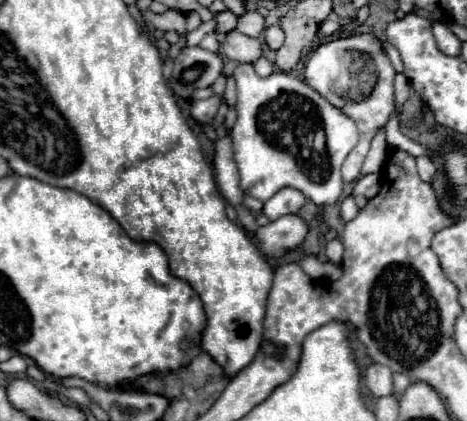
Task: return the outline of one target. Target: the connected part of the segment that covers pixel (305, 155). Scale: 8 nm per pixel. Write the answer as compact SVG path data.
M238 64L234 78L238 90L238 120L232 128L232 140L244 194L266 202L278 190L290 186L300 190L316 206L336 204L342 196L340 166L358 142L354 120L334 108L306 82L286 72L260 78L252 64Z

